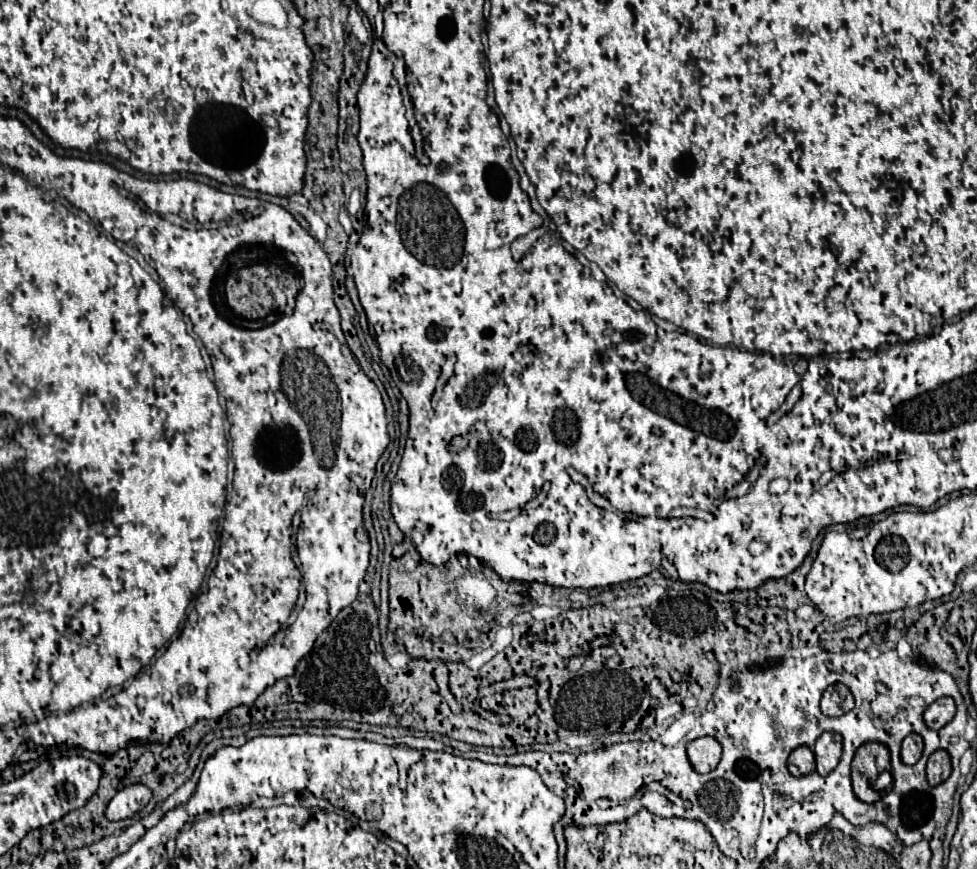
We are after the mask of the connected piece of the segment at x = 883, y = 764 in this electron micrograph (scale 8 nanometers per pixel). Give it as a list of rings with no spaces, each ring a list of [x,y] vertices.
[[[868,742],[856,750],[852,760],[852,786],[862,802],[872,804],[882,796],[872,790],[872,784],[884,770],[890,770],[890,752],[884,744]]]

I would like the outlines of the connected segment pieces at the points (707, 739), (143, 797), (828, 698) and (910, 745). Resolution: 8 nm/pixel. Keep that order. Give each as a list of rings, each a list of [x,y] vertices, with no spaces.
[[[702,736],[702,738],[696,738],[688,744],[690,764],[694,766],[696,772],[702,772],[702,774],[710,772],[712,768],[718,766],[720,754],[722,754],[722,746],[712,736]]]
[[[144,784],[126,786],[110,800],[110,804],[106,808],[106,818],[110,818],[110,820],[132,818],[148,804],[150,798],[152,798],[152,790],[148,786],[144,786]]]
[[[832,684],[824,690],[820,708],[826,716],[842,716],[854,708],[852,692],[844,684]]]
[[[908,734],[902,742],[902,762],[904,764],[916,764],[922,756],[922,748],[924,748],[924,742],[922,742],[922,736],[920,734]]]

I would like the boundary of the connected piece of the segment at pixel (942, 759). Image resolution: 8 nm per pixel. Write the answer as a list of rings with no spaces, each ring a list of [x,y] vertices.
[[[936,750],[930,758],[928,758],[928,766],[926,766],[926,774],[928,774],[928,782],[930,786],[936,786],[940,782],[944,782],[952,772],[950,766],[950,754],[946,750]]]

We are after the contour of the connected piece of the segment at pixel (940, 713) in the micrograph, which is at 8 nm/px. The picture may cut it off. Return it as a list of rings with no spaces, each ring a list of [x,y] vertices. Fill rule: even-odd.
[[[944,696],[944,698],[938,698],[932,706],[928,706],[928,710],[924,712],[924,722],[928,728],[942,728],[946,726],[956,714],[956,704],[952,698]]]

